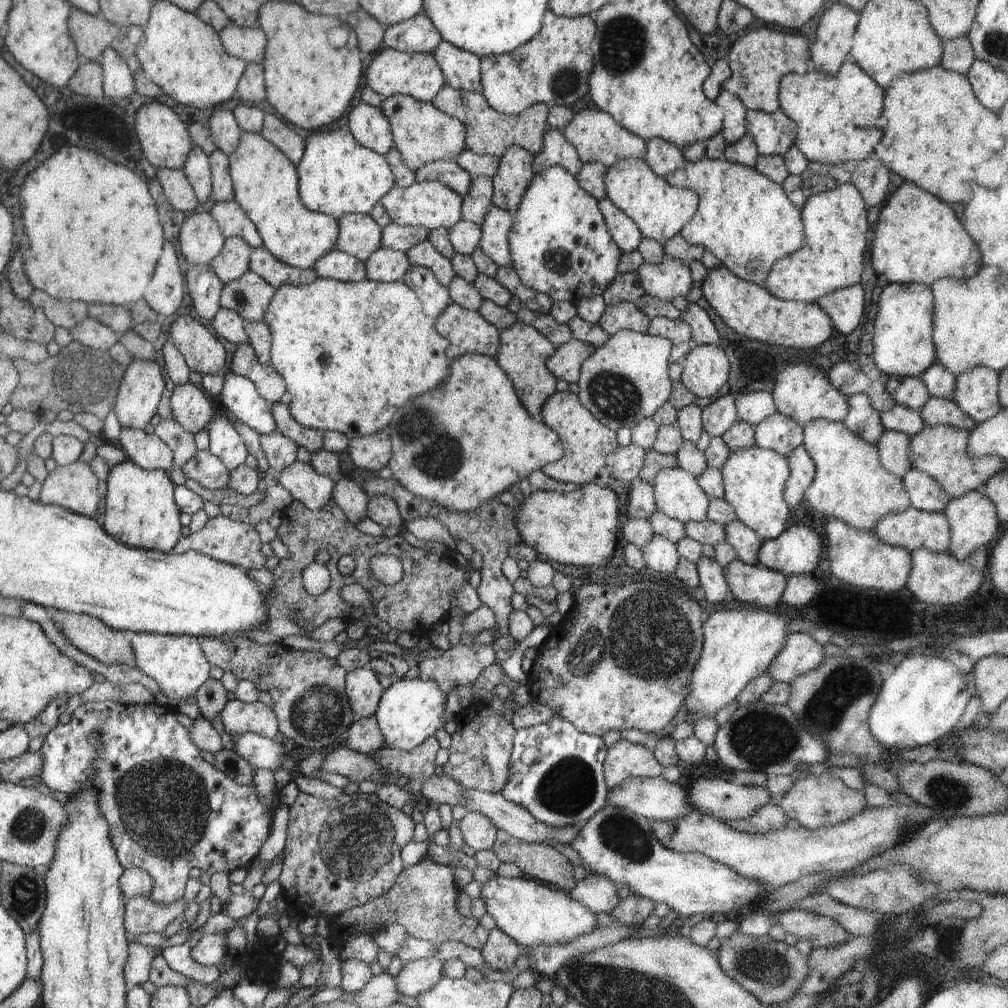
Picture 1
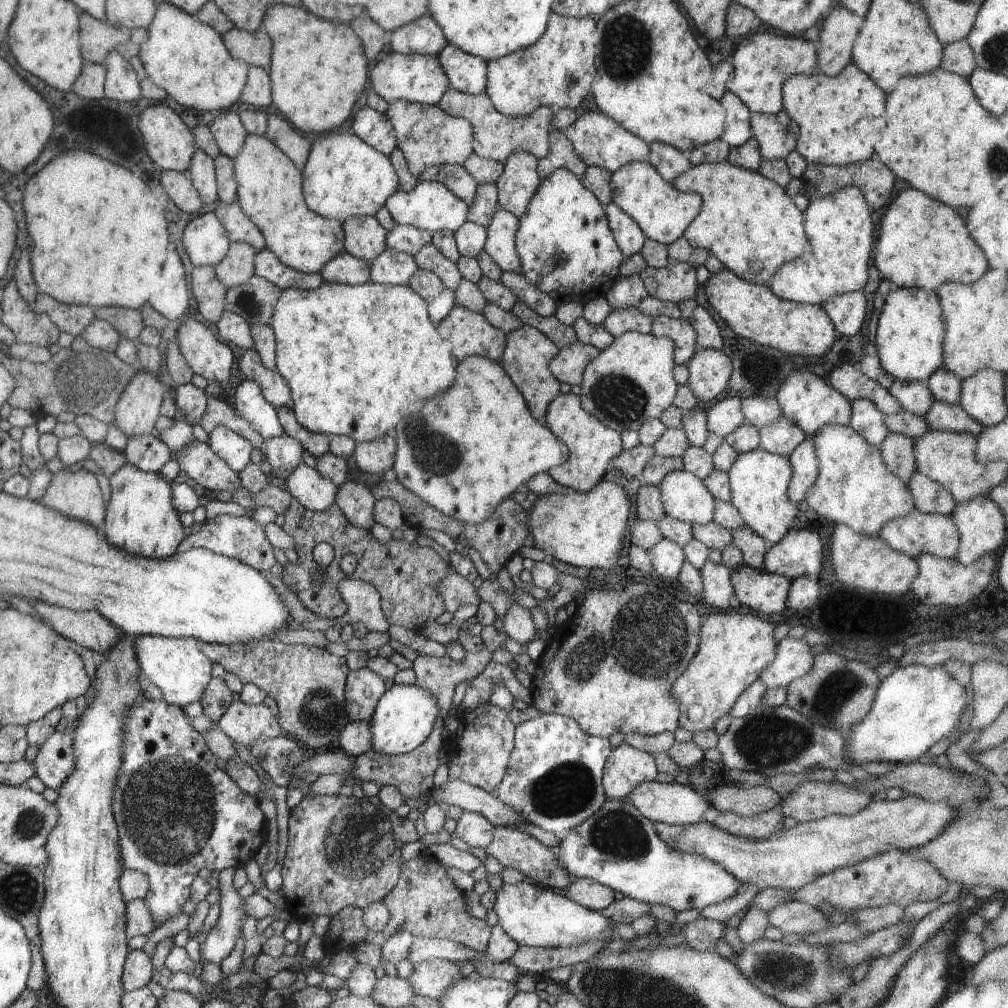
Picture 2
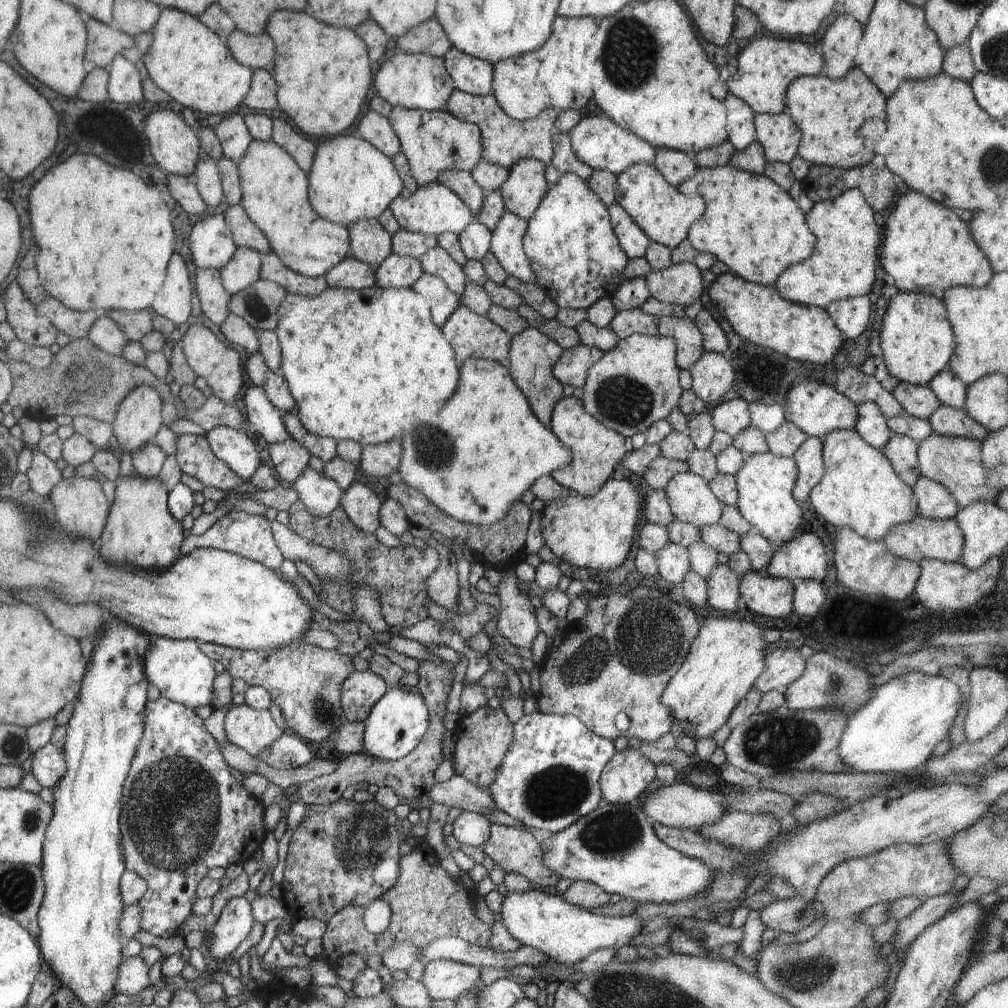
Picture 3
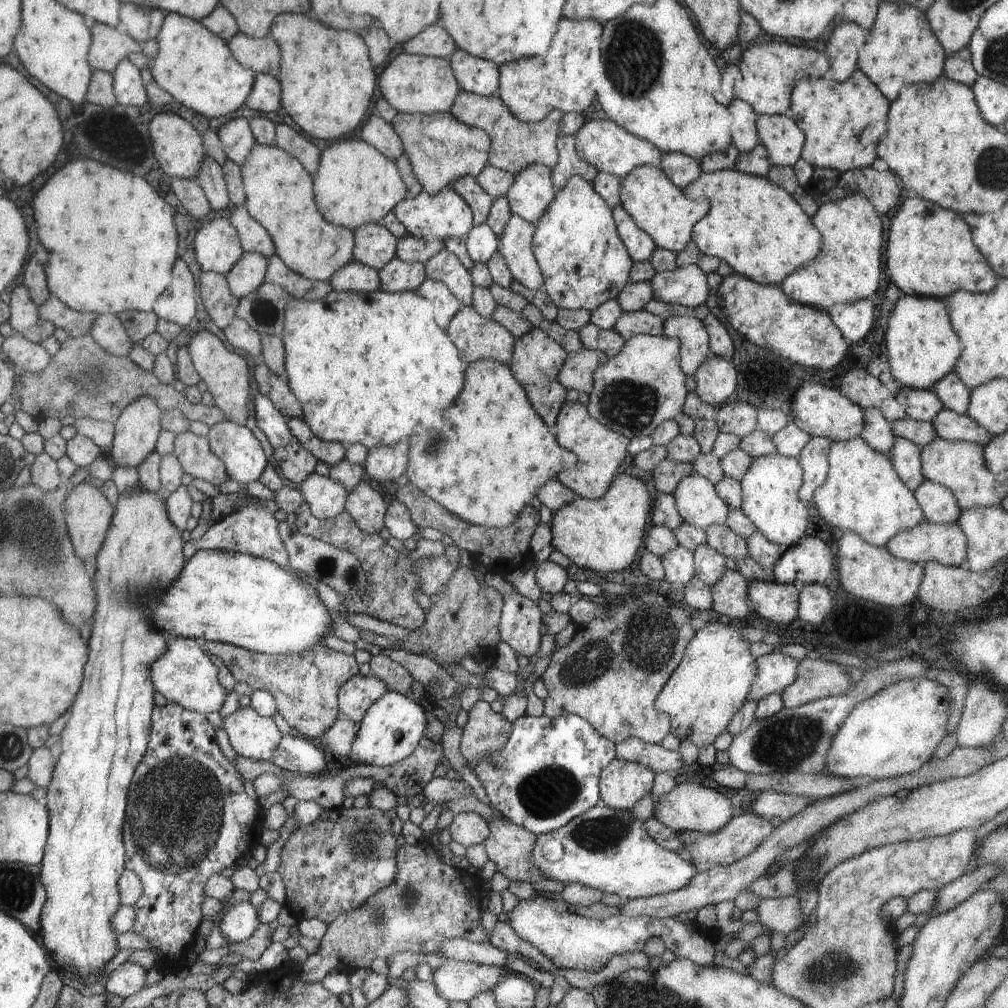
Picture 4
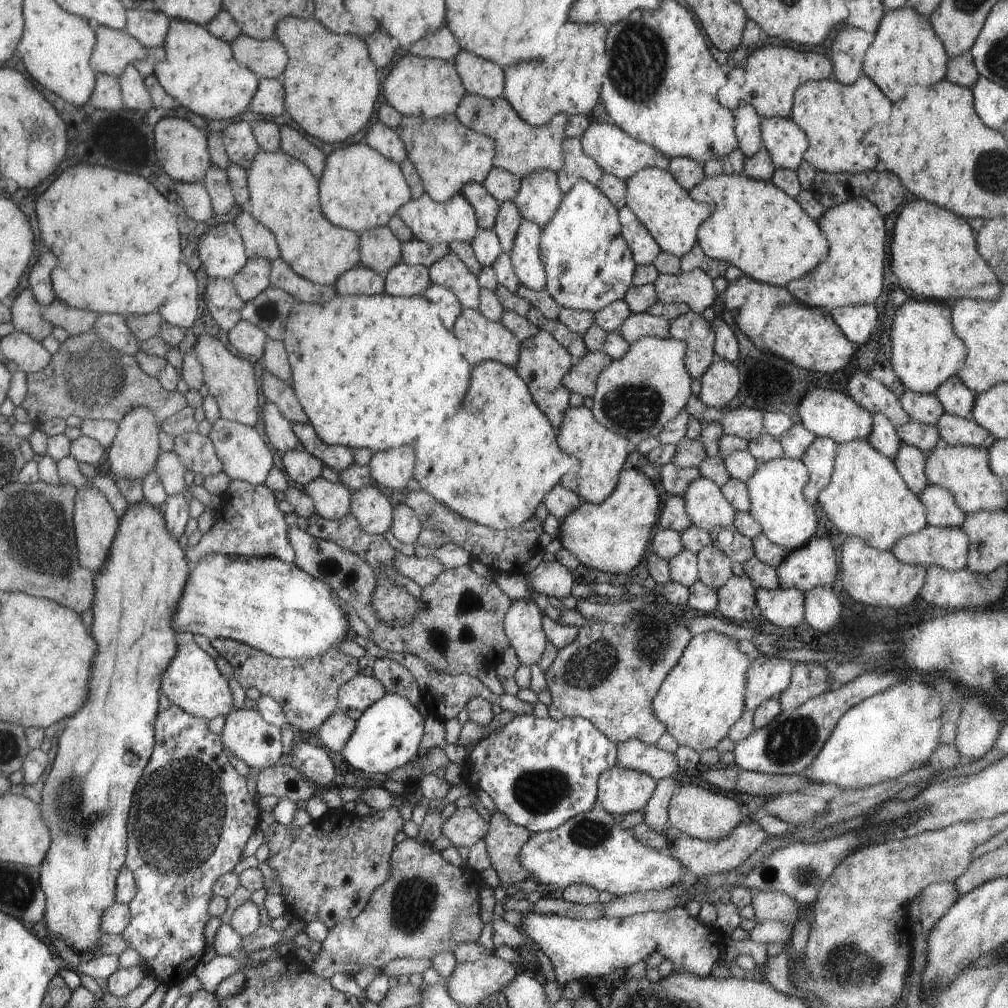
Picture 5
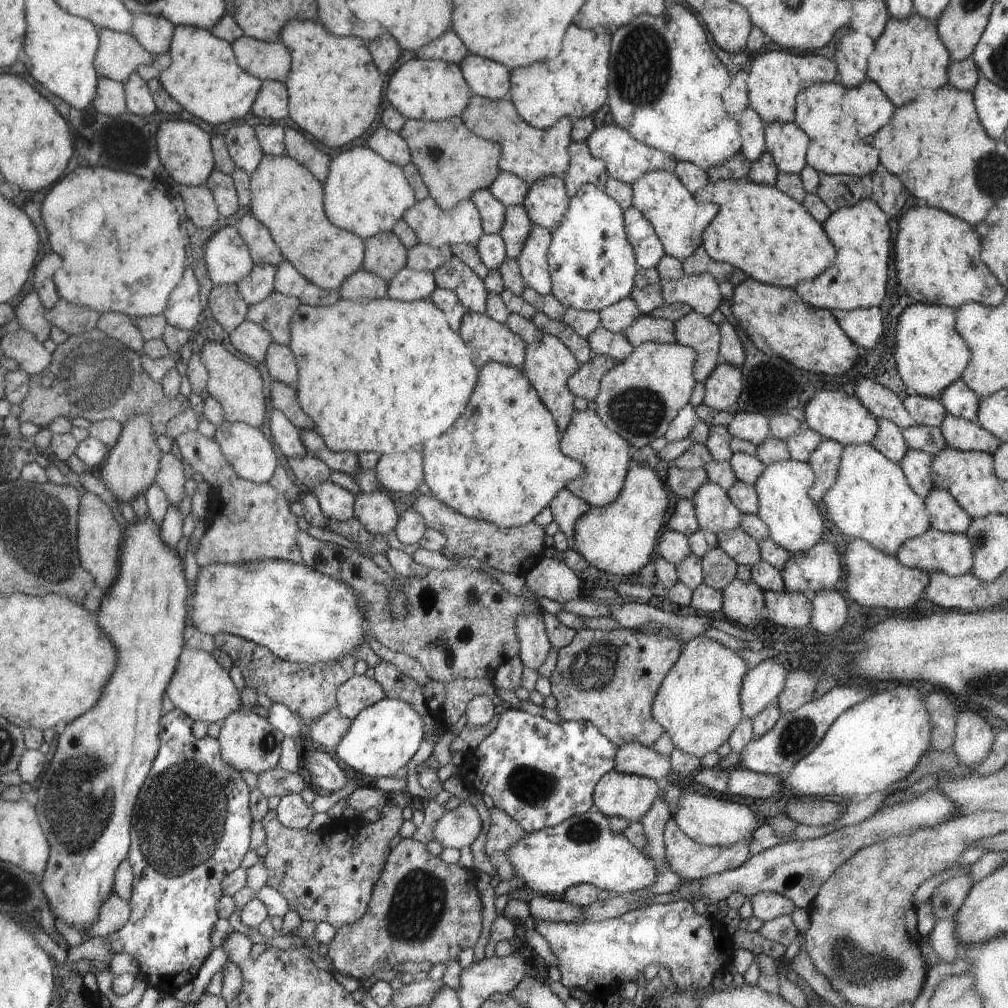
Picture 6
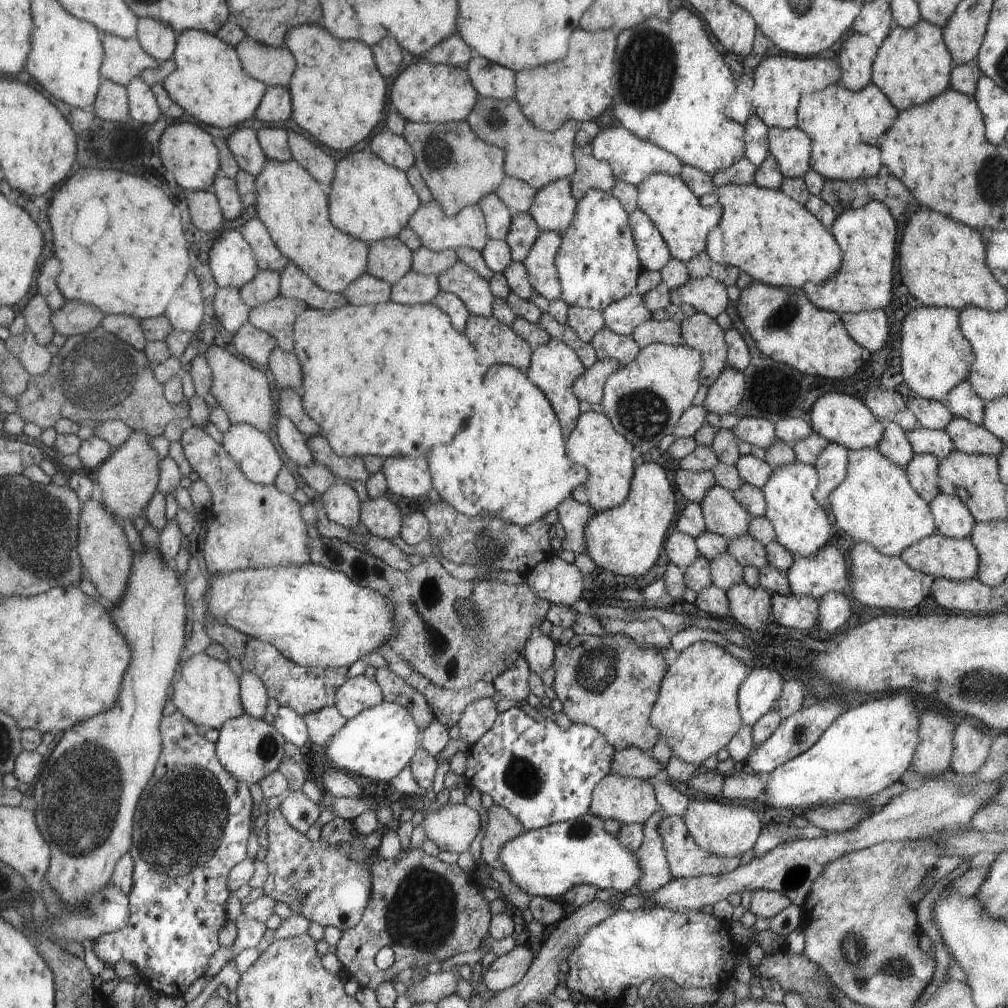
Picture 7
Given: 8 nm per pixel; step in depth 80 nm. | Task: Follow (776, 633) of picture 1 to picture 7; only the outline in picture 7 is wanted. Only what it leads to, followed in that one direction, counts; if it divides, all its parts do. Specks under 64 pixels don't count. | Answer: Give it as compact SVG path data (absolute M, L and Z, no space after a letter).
M698 641L672 658L651 710L651 722L660 729L674 755L701 769L703 760L716 755L742 728L738 686L751 674L738 658L710 641Z

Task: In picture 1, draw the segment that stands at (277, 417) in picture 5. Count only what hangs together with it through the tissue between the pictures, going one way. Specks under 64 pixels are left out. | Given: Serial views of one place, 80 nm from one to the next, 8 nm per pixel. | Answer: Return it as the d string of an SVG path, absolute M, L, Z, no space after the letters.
M232 372L224 373L223 378L222 391L214 399L216 406L261 435L277 430L270 412L272 404L258 394L256 385L249 378Z

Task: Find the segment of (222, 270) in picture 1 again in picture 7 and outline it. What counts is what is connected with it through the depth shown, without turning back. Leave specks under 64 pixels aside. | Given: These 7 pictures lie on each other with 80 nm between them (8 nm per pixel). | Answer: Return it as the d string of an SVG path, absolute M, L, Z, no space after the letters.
M259 269L257 276L239 288L239 291L250 308L257 307L280 296L281 282L279 271Z

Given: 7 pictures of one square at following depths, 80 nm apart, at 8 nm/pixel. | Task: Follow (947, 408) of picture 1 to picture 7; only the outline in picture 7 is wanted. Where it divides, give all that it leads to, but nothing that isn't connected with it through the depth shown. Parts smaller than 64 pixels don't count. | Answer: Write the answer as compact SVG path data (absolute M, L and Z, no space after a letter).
M955 416L945 431L952 439L955 449L963 453L997 457L1005 447L995 434L962 417Z

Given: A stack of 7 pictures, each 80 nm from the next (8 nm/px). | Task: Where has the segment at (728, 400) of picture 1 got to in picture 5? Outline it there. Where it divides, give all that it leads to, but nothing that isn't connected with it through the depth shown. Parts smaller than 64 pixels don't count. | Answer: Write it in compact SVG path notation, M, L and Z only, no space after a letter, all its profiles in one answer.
M742 405L726 410L719 423L724 435L736 435L751 441L763 432L763 413Z

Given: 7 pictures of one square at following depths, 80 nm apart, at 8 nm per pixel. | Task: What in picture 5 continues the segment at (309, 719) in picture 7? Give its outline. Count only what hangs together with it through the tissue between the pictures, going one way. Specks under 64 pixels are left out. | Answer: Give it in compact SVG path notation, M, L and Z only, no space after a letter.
M336 710L324 721L316 735L322 740L322 748L327 752L338 752L340 754L344 750L346 741L351 737L355 726L356 721L354 719L348 718L342 711Z

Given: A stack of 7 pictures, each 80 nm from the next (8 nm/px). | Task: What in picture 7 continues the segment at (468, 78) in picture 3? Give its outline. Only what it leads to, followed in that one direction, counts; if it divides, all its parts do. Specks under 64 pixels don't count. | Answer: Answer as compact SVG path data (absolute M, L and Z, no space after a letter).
M474 56L466 70L480 97L496 100L514 98L517 92L517 74L511 68Z

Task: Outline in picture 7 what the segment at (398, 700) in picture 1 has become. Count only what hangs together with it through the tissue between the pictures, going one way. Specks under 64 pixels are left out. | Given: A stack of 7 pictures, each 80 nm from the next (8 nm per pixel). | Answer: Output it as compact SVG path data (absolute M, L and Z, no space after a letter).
M383 700L379 705L358 713L322 747L326 753L311 753L310 757L326 759L329 765L346 773L356 772L370 780L388 782L402 769L409 768L421 746L422 730L419 723L401 704Z

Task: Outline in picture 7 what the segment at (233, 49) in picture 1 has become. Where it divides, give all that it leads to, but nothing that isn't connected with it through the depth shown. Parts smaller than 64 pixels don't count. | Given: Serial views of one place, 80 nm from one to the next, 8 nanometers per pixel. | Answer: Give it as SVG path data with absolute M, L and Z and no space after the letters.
M246 35L235 50L243 69L253 79L259 79L268 87L278 85L288 88L292 72L296 70L295 55L288 47L268 46Z

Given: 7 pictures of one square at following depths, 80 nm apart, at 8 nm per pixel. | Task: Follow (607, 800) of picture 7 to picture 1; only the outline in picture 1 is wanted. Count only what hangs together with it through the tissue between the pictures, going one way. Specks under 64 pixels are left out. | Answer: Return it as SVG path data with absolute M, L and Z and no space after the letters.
M622 738L608 749L604 762L609 790L634 777L660 777L662 770L663 763L655 757L654 752L643 744L634 744Z

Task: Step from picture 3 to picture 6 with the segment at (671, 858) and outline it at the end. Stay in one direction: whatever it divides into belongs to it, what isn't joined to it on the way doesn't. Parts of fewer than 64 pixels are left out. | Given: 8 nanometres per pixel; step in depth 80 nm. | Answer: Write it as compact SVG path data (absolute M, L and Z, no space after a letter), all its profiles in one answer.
M592 809L587 813L571 816L550 829L528 833L526 837L515 842L515 846L509 853L509 859L515 866L516 877L521 878L526 887L536 890L540 895L566 892L571 886L580 883L618 895L648 889L657 881L658 859L653 859L642 848L632 844L624 834L613 832L608 819L608 816Z

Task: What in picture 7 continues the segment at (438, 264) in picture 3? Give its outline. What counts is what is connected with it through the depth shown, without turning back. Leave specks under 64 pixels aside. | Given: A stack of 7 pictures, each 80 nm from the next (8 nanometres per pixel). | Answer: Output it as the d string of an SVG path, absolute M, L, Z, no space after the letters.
M456 261L450 268L437 276L442 291L457 294L468 306L471 314L488 318L494 308L495 296L490 282L482 278L462 261Z

